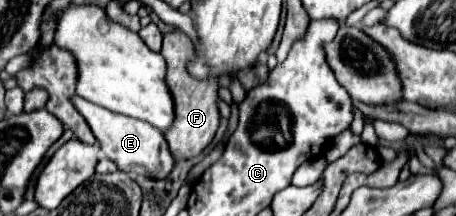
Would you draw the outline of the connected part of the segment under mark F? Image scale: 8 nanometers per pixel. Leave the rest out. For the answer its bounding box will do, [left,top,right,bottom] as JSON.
[160,30,220,160]

